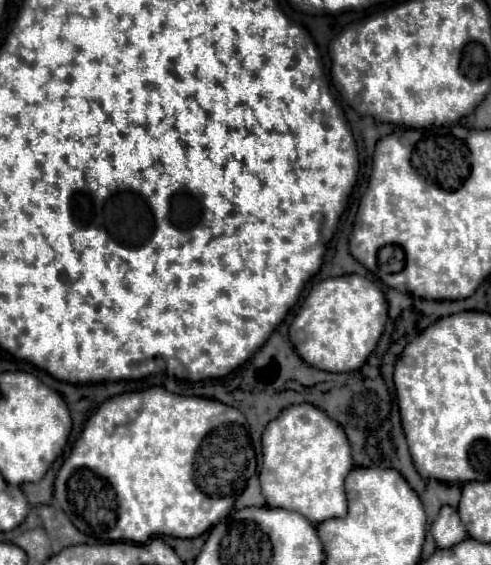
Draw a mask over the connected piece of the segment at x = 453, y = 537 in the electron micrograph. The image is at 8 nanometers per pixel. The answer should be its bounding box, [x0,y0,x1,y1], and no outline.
[431,506,467,548]

